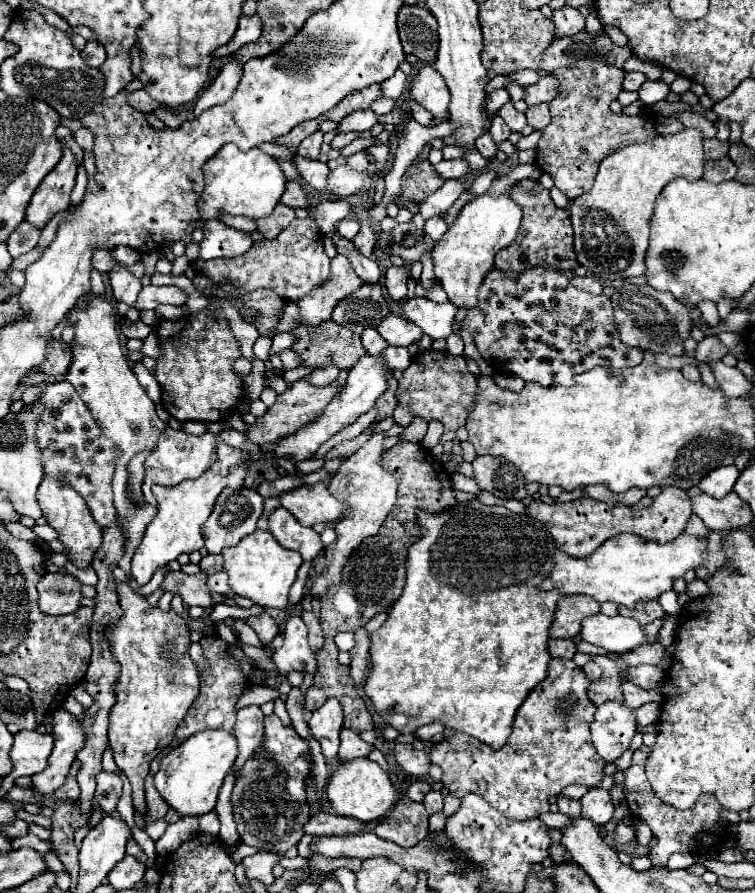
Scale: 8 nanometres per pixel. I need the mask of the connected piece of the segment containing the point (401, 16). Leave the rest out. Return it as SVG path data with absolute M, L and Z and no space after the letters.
M402 6L398 12L398 34L406 54L434 62L438 50L436 18L422 6Z

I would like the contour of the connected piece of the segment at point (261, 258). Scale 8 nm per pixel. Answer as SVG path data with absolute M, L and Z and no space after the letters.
M308 216L304 220L294 220L278 238L254 242L252 248L238 258L218 258L210 262L194 262L192 268L196 272L208 274L214 282L230 280L234 286L240 286L242 292L252 292L256 288L274 290L286 302L298 302L310 290L324 286L330 280L330 258L324 252L324 242L320 228L314 218Z

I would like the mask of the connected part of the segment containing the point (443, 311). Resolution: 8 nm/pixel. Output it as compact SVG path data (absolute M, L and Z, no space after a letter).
M410 298L402 306L402 310L410 322L420 326L424 334L436 340L436 338L448 338L452 334L454 330L452 322L454 322L454 314L458 308L450 302L436 304L426 298Z

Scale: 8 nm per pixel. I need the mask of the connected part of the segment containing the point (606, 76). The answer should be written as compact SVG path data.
M586 58L572 70L556 70L554 76L562 86L560 94L548 104L552 120L542 130L542 138L536 148L536 162L546 174L552 176L556 188L574 200L592 188L598 166L606 156L622 146L646 142L658 132L654 122L650 124L644 116L624 116L610 112L608 104L622 90L622 70L606 66L606 62L594 62L592 58Z

